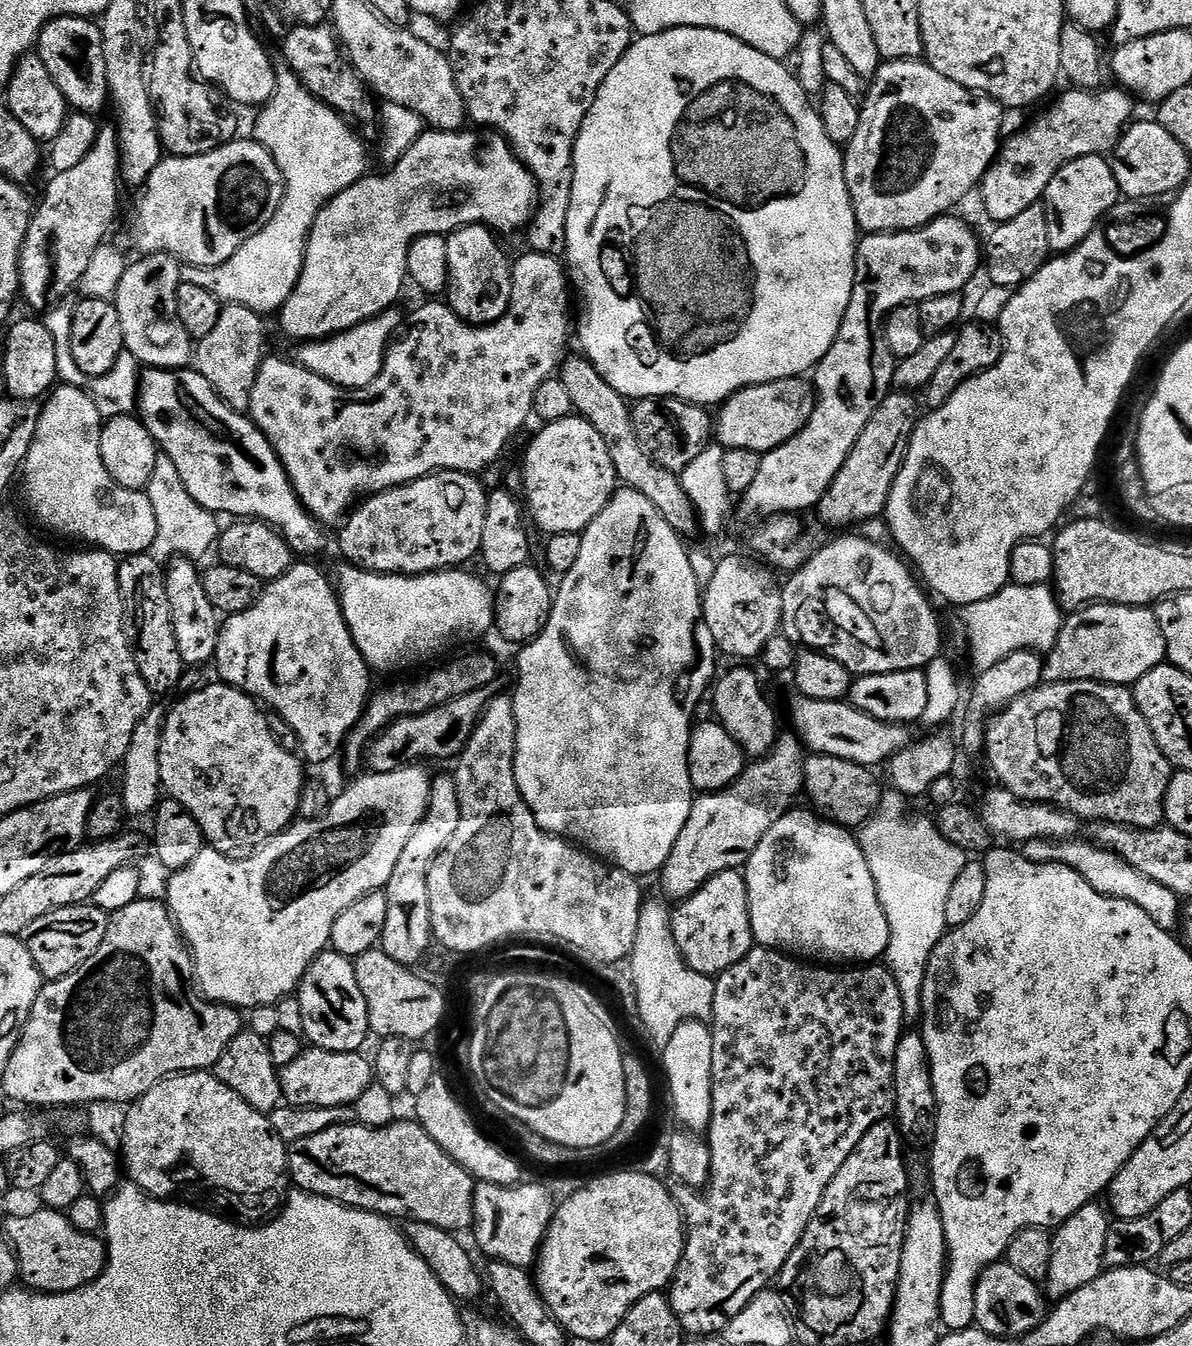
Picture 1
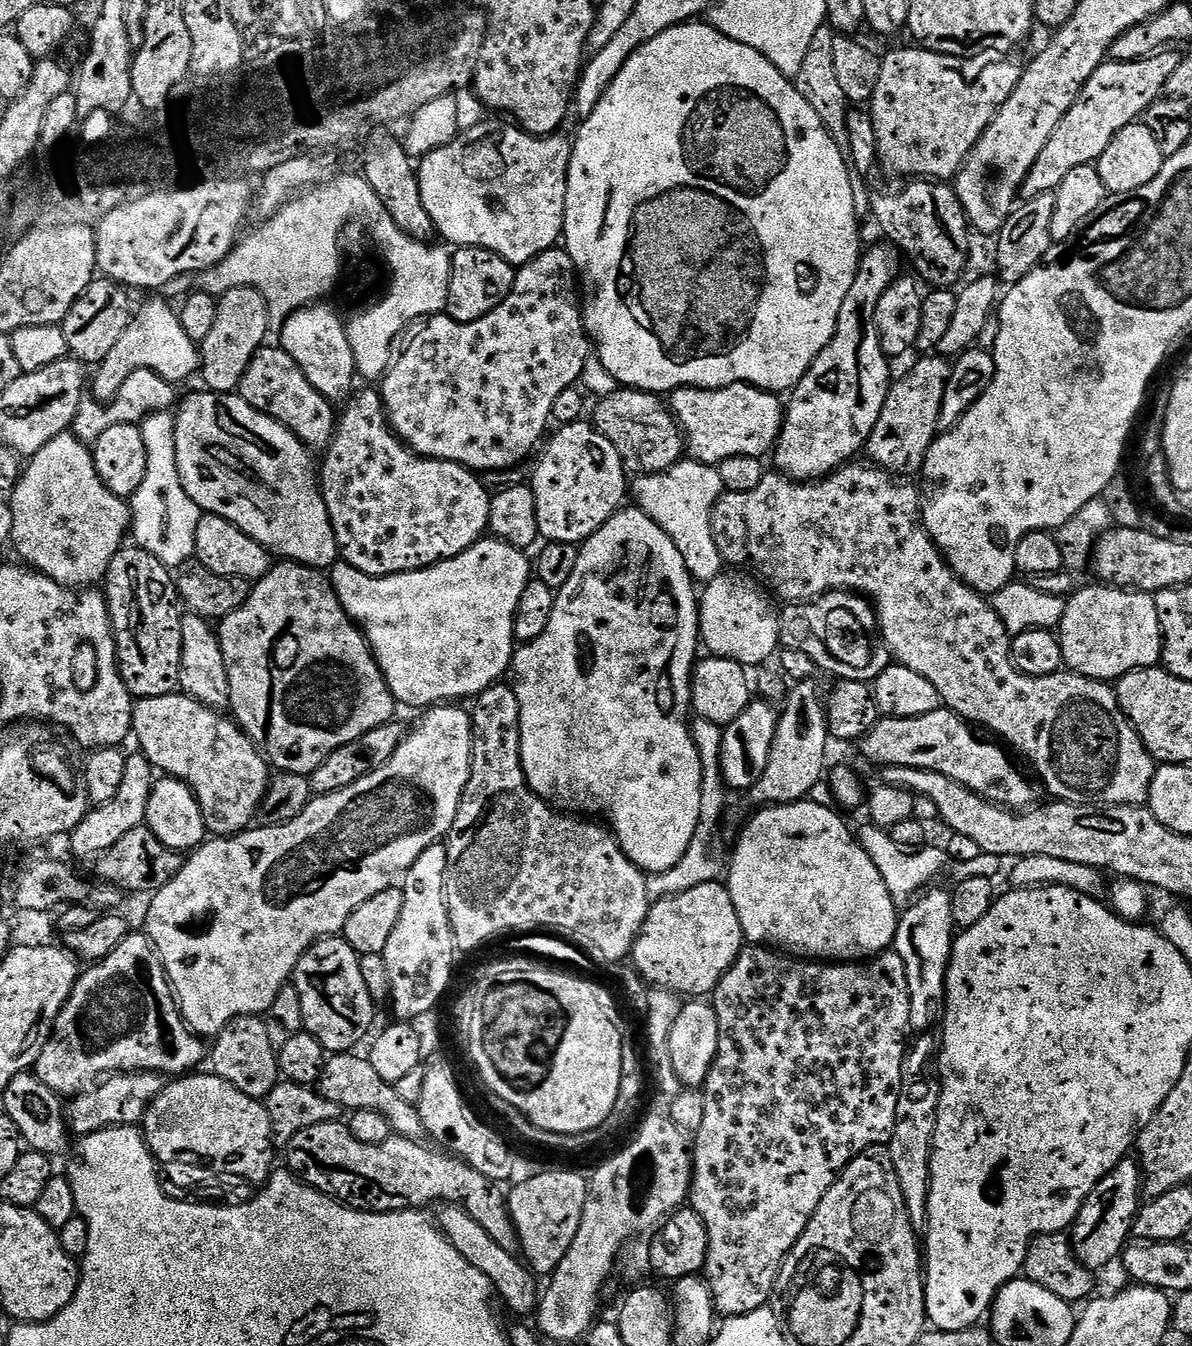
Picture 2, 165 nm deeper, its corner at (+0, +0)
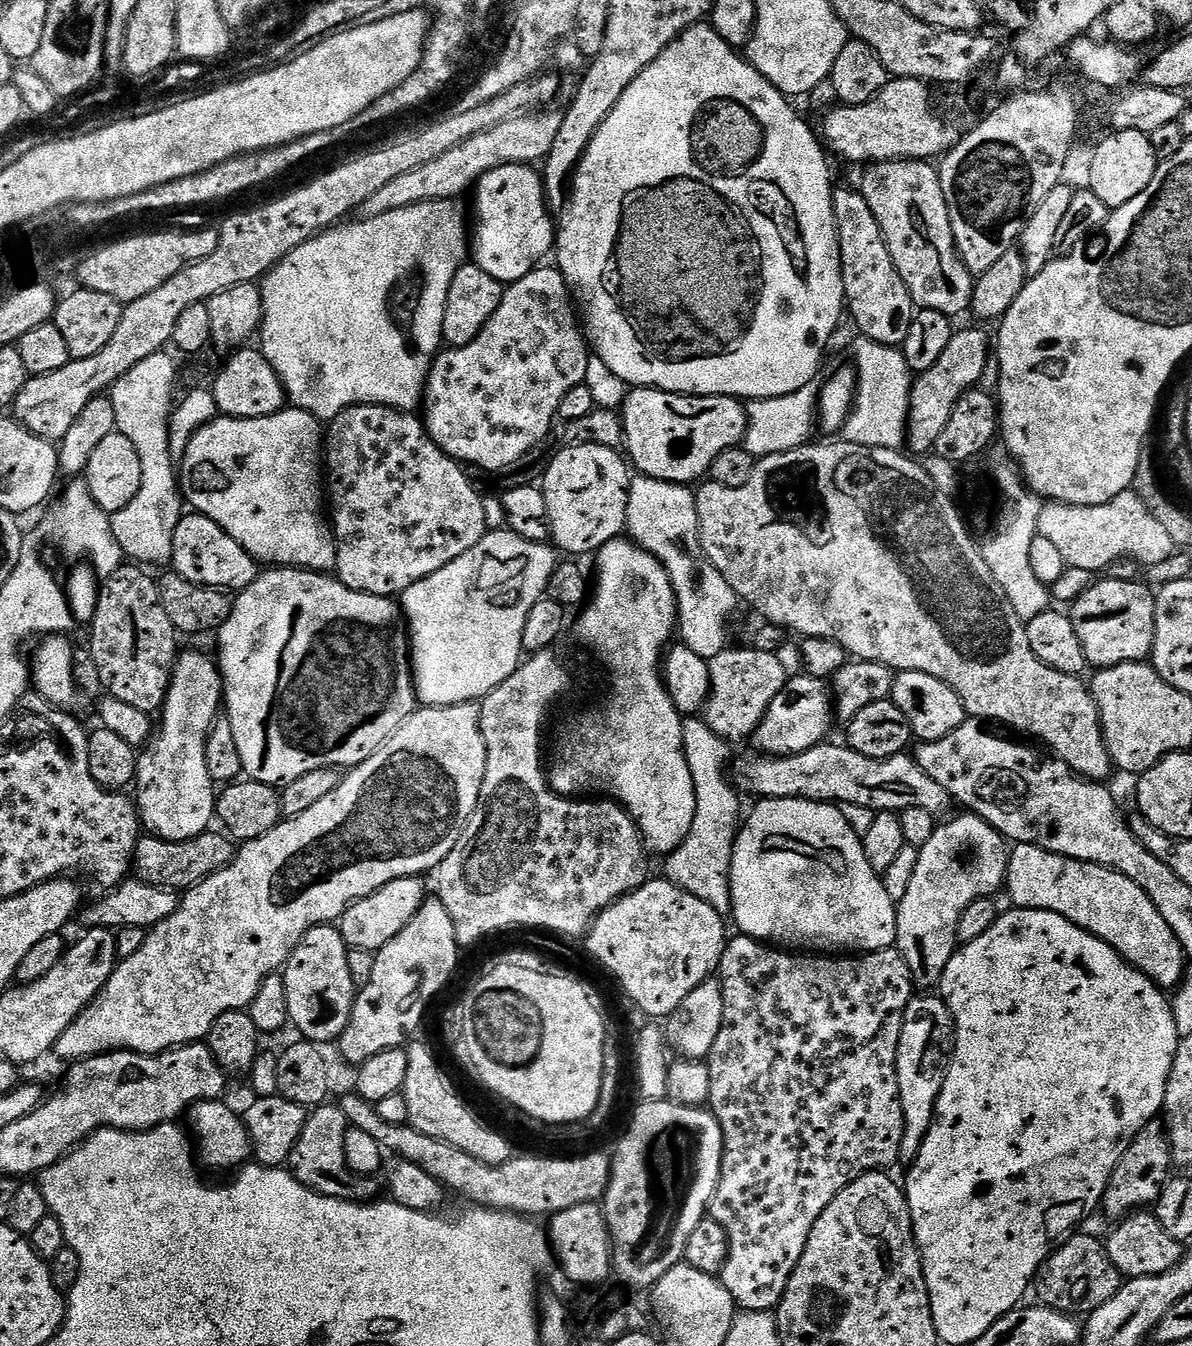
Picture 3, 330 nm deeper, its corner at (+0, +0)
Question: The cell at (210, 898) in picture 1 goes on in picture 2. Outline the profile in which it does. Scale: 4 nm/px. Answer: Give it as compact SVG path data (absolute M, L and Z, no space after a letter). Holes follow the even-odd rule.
M436 706L427 713L424 725L415 732L409 731L407 738L394 750L394 758L386 762L374 774L354 782L354 786L346 786L346 790L338 790L334 794L326 794L312 798L306 808L294 818L282 825L272 827L252 826L237 836L223 838L208 838L199 848L195 849L185 859L182 870L162 890L158 890L151 897L148 904L148 929L146 935L156 947L156 952L164 962L164 971L168 973L168 983L172 985L176 1002L180 1006L180 1017L184 1023L201 1038L215 1038L216 1035L228 1025L230 1021L239 1016L259 1016L271 1013L278 994L293 979L298 962L304 953L317 944L319 940L326 940L329 936L343 933L346 918L362 906L374 894L393 887L392 880L407 872L422 852L441 843L447 837L449 830L454 826L454 818L458 818L458 806L462 802L462 794L466 790L466 782L470 778L472 765L472 717L460 706Z

